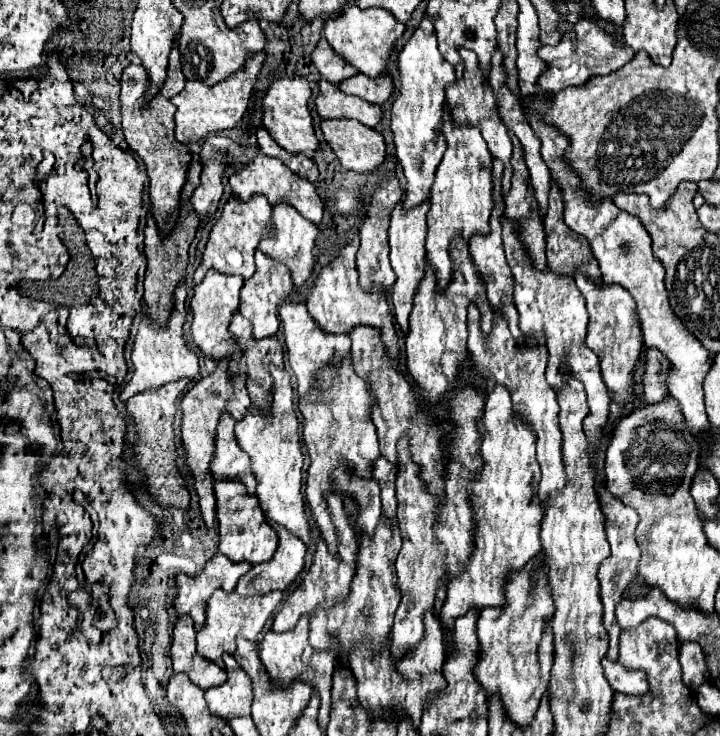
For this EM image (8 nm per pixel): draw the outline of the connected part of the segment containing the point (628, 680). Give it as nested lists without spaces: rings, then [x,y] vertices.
[[[604,658],[602,664],[604,664],[606,680],[614,692],[622,694],[646,694],[648,692],[648,680],[644,672],[626,670],[620,662],[610,662],[608,658]]]

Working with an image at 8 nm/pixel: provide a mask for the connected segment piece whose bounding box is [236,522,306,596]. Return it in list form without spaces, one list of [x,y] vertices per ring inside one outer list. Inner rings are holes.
[[[268,522],[274,532],[278,534],[278,546],[272,556],[272,560],[264,564],[252,566],[236,586],[236,592],[240,596],[252,596],[252,594],[266,594],[272,590],[286,590],[296,576],[300,574],[304,566],[306,556],[306,544],[288,532],[286,528]]]

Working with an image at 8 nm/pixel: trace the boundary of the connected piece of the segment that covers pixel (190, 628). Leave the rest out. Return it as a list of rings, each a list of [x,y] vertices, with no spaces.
[[[178,616],[178,622],[174,626],[170,658],[172,658],[174,672],[186,672],[190,680],[202,690],[224,684],[226,680],[226,672],[222,668],[198,656],[196,630],[190,616]]]

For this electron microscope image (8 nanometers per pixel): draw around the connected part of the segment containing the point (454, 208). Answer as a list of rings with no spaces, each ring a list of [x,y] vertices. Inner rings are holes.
[[[444,104],[444,124],[440,124],[440,132],[446,138],[446,152],[436,170],[434,184],[430,188],[430,212],[428,212],[428,236],[426,236],[426,260],[436,268],[438,288],[446,288],[452,276],[452,260],[448,256],[448,248],[452,238],[462,236],[470,240],[472,234],[488,234],[488,220],[492,212],[492,156],[480,130],[476,126],[466,124],[464,128],[456,128],[452,124],[452,114],[448,104]]]

